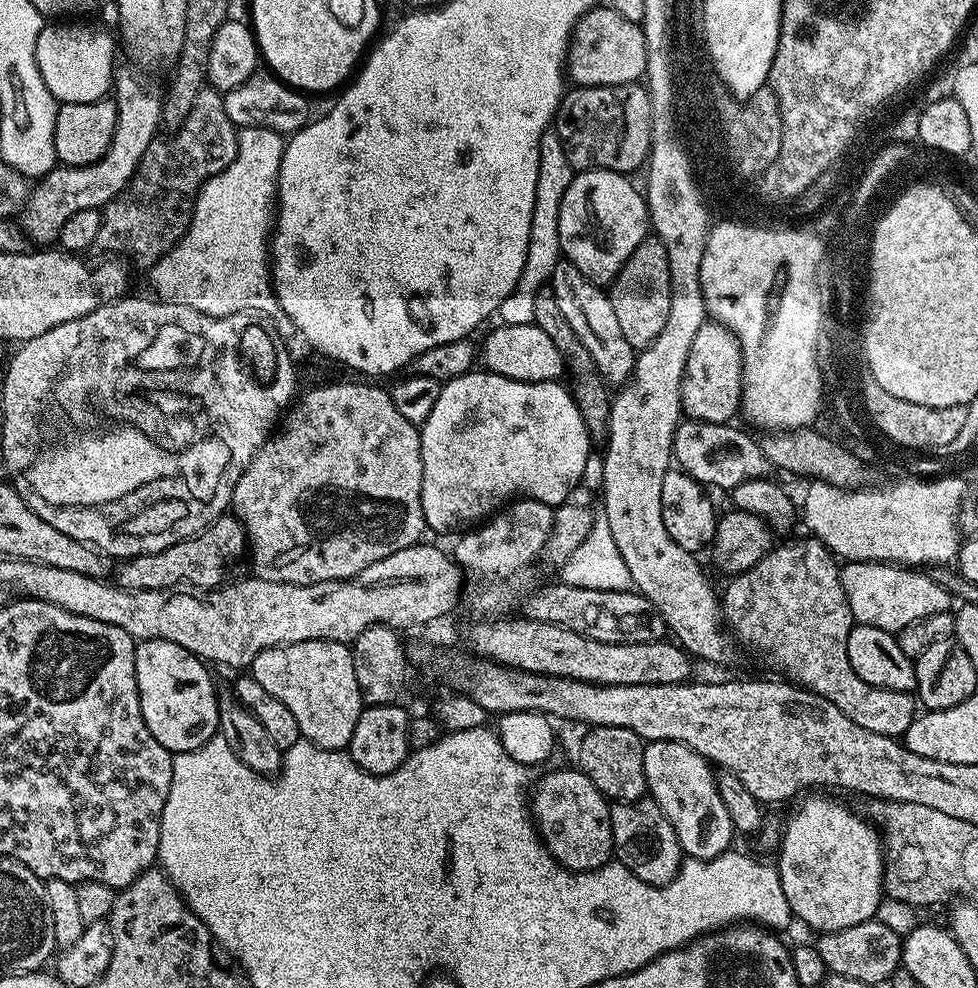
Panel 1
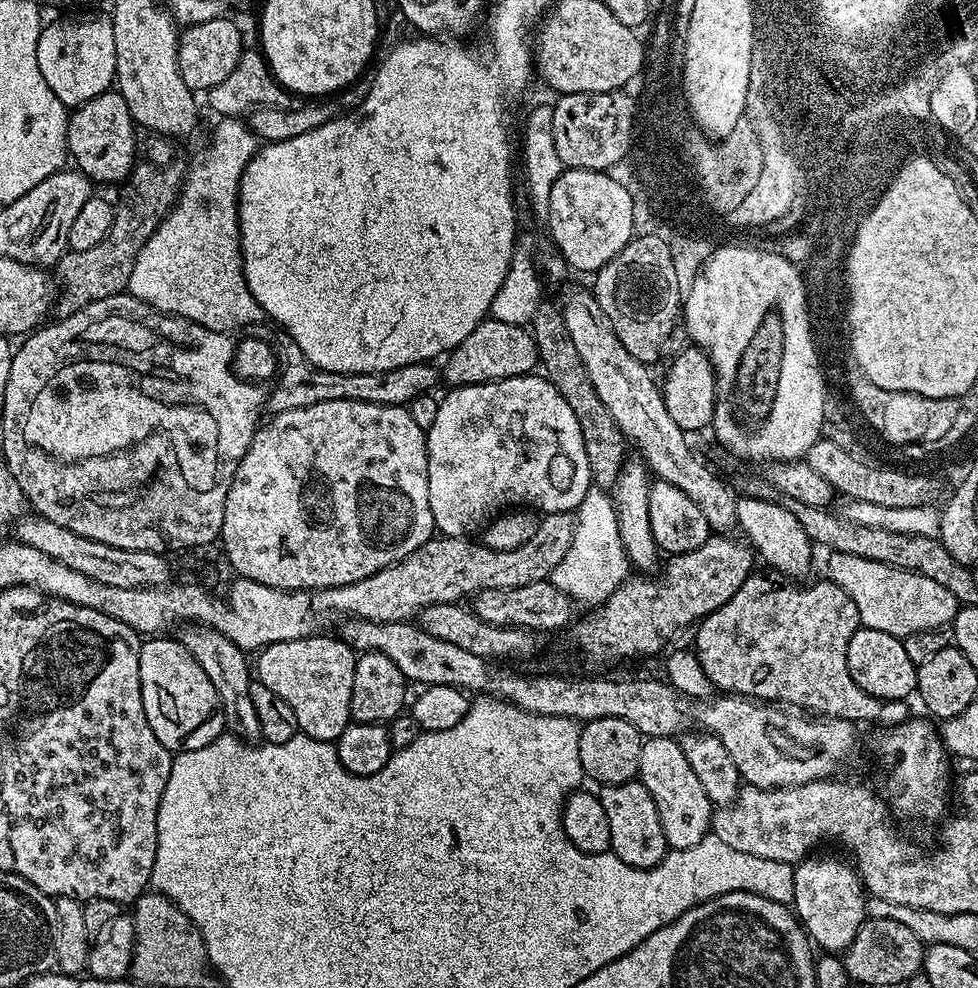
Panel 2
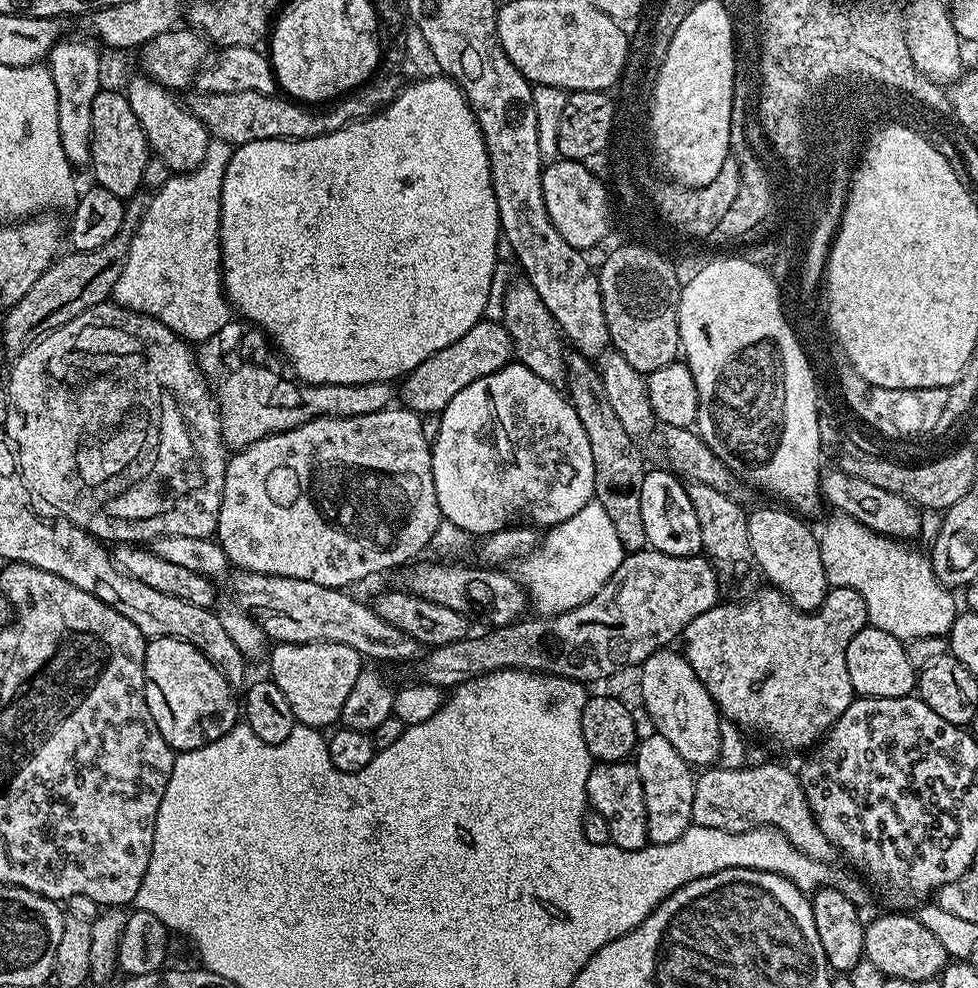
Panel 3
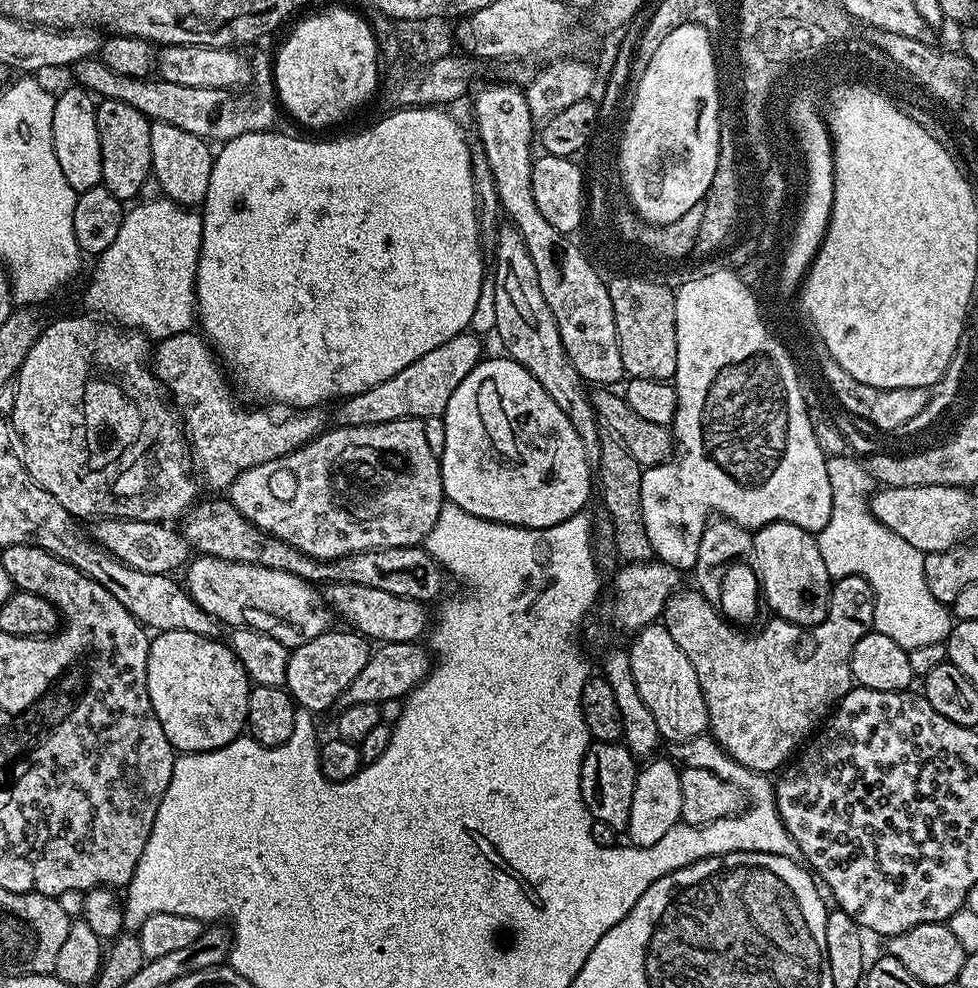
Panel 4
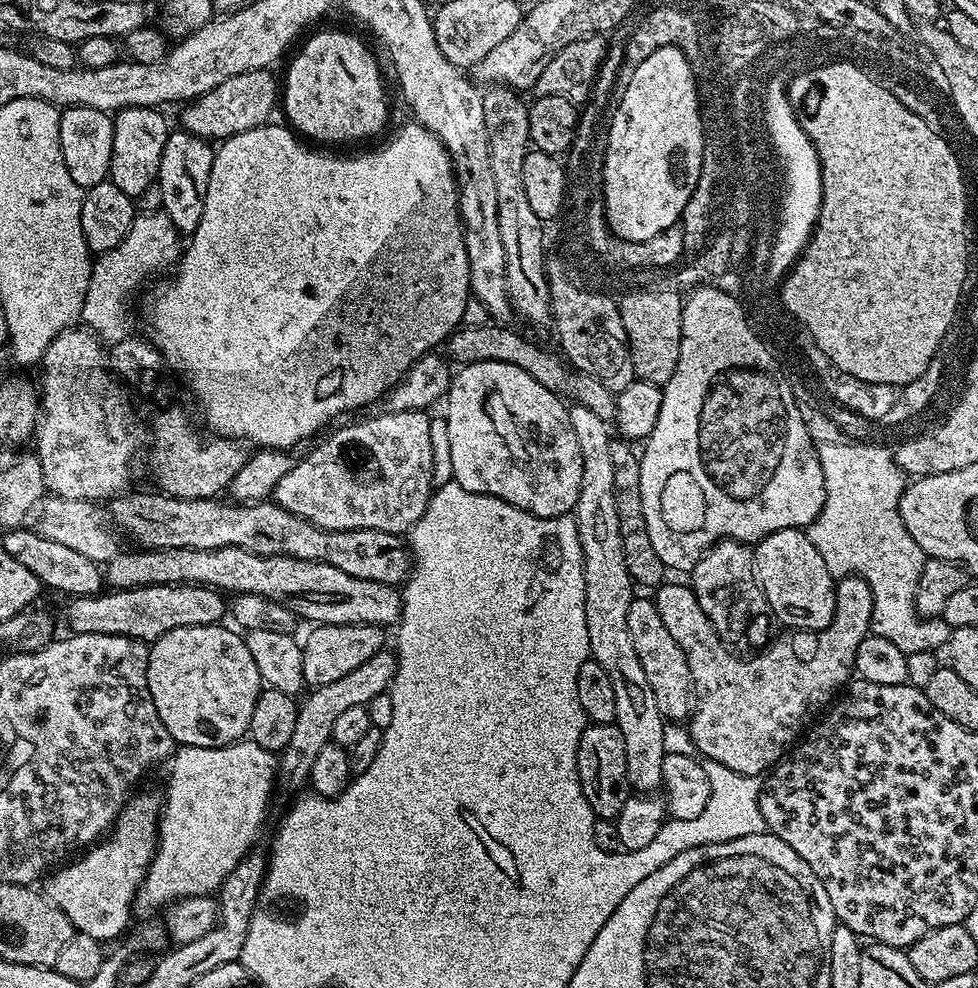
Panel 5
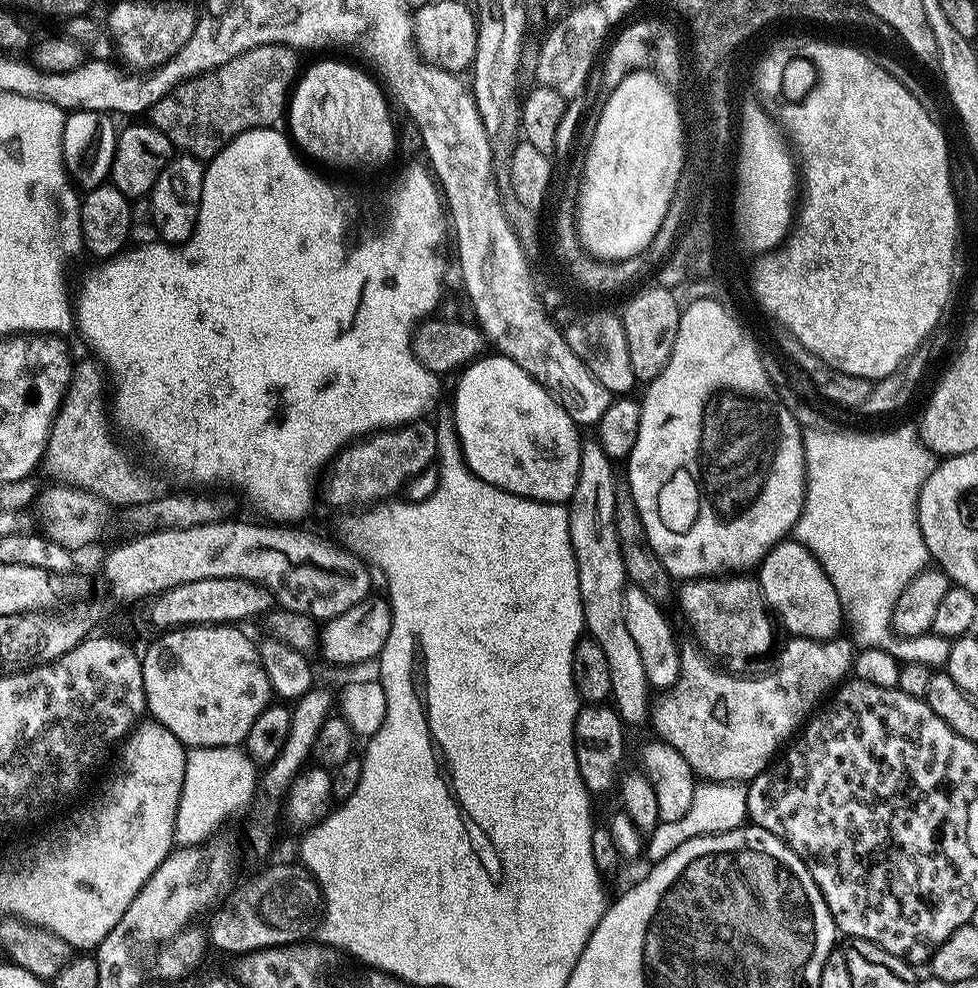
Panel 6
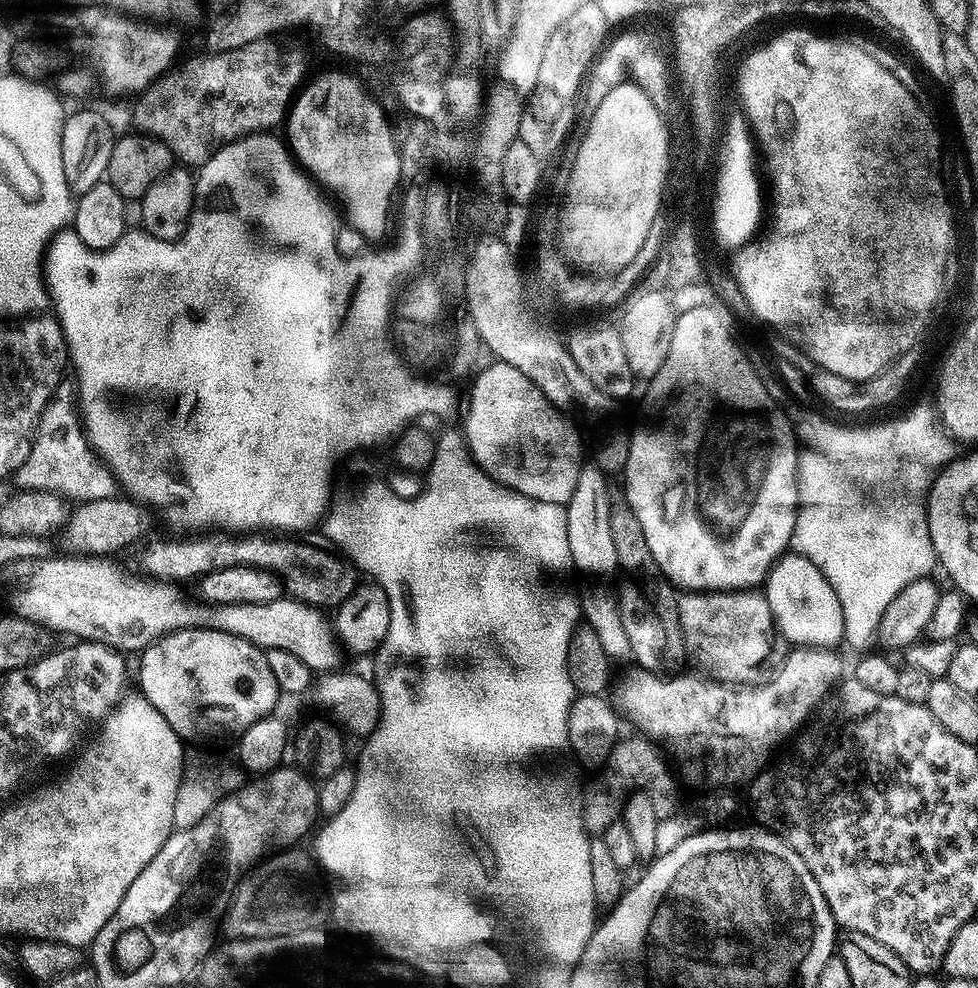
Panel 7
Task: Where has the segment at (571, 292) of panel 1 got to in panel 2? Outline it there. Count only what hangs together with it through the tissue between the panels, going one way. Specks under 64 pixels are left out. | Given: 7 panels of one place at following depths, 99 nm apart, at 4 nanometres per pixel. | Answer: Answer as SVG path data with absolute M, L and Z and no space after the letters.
M587 287L569 294L562 300L564 325L570 330L570 338L574 338L574 347L578 350L578 358L582 358L582 366L586 366L586 374L590 374L590 382L594 382L594 390L598 390L598 398L606 410L610 410L610 418L618 422L618 430L622 430L625 440L636 448L639 457L648 465L648 471L656 480L664 480L668 484L678 486L698 510L702 510L702 518L706 518L709 529L716 534L728 534L737 527L735 506L737 493L715 472L707 468L692 453L688 445L689 437L666 414L666 402L661 385L652 377L653 369L649 365L638 362L622 342L618 342L618 334L610 326L610 322L602 314L602 306L598 306L596 297Z

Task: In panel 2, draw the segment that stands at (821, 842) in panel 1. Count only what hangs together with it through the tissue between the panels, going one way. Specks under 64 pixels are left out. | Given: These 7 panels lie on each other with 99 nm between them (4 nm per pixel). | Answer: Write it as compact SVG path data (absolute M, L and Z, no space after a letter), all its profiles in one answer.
M805 858L795 865L790 904L800 927L821 953L842 954L854 942L854 934L858 934L866 919L864 885L851 863L832 858L812 859Z

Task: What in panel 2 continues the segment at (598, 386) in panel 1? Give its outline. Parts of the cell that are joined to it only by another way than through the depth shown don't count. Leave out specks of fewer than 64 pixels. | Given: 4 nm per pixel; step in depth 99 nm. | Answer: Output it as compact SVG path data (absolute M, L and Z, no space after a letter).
M548 298L541 299L538 310L534 310L530 331L536 339L536 350L542 361L542 368L544 364L543 375L552 383L554 390L558 390L562 398L566 398L570 410L574 410L574 418L578 418L582 442L586 446L586 458L590 462L593 485L605 490L615 489L624 461L629 459L630 445L625 440L622 430L618 430L618 422L610 418L610 410L606 410L602 398L598 398L598 390L594 390L594 382L590 382L590 374L586 374L582 358L578 358L574 338L570 338L570 330L566 330L564 325L561 305L551 304Z

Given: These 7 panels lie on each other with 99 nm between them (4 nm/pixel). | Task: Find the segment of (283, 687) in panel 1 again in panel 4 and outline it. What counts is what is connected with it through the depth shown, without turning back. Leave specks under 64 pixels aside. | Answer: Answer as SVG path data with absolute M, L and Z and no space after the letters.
M355 630L323 632L318 638L310 638L302 646L291 649L286 662L286 678L283 687L303 711L319 714L335 705L340 696L358 678L362 666L366 666L370 655L370 644Z

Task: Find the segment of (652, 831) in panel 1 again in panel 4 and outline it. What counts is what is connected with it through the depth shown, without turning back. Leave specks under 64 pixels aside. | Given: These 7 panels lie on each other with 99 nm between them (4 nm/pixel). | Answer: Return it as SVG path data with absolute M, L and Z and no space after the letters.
M597 740L589 743L586 754L582 758L582 802L588 808L593 820L606 822L616 833L627 829L630 818L630 798L634 798L634 782L638 771L637 757L623 742Z

